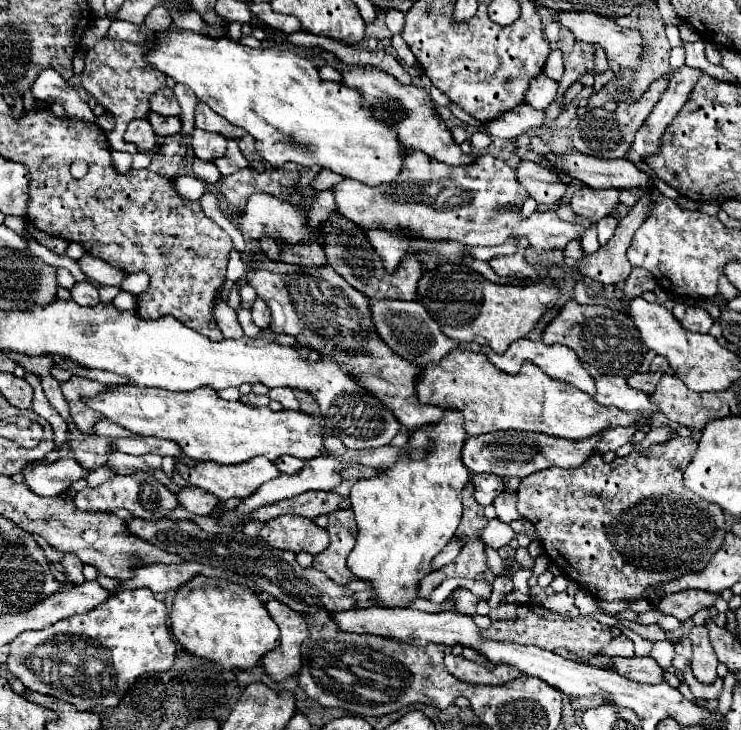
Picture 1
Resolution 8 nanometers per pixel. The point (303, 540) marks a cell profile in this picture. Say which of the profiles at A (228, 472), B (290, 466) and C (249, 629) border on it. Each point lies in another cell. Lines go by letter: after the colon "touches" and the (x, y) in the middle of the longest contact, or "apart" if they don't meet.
A: apart
B: apart
C: apart

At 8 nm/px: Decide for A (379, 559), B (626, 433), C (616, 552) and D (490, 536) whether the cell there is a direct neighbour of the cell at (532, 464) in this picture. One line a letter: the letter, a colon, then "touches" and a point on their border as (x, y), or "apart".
A: touches (461, 456)
B: touches (597, 442)
C: touches (559, 467)
D: apart

